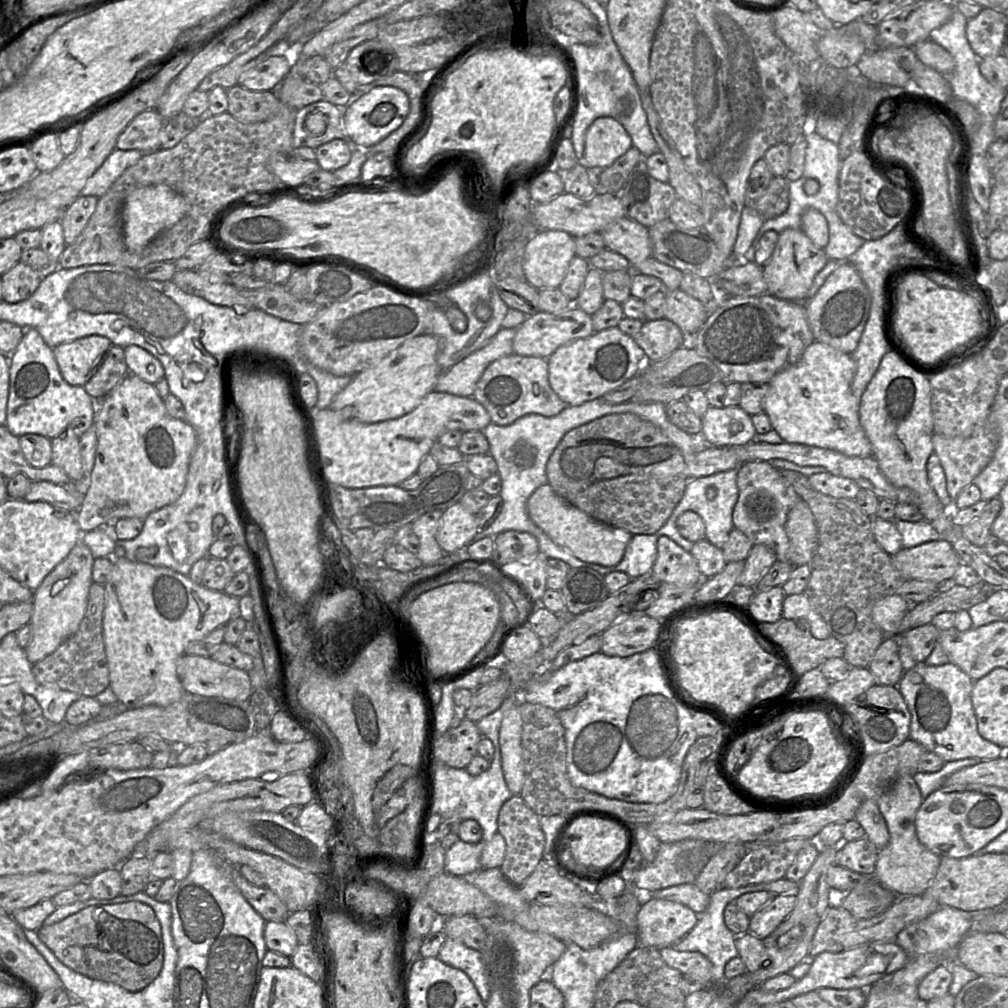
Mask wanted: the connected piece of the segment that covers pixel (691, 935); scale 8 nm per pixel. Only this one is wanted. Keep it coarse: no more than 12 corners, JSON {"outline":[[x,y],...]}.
{"outline":[[766,883],[710,895],[698,923],[673,946],[697,951],[712,963],[712,981],[725,980],[728,961],[739,955],[726,926],[726,906]]}

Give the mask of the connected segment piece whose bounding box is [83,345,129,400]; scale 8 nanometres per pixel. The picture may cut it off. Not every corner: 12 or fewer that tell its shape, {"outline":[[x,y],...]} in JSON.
{"outline":[[112,345],[83,387],[102,400],[128,373]]}

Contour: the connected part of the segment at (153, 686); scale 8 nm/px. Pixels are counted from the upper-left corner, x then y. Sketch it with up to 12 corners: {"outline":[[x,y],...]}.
{"outline":[[113,559],[103,639],[126,709],[185,692],[187,646],[239,599]]}

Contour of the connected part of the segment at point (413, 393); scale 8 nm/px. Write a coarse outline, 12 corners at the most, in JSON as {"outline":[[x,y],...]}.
{"outline":[[438,339],[405,341],[329,408],[363,423],[410,413],[441,373]]}

